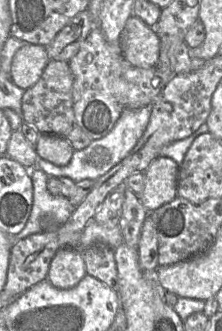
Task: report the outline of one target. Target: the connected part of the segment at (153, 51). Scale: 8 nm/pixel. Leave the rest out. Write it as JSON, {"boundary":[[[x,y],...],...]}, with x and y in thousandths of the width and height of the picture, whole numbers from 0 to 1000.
{"boundary":[[[590,48],[550,94],[541,142],[563,181],[613,205],[689,205],[716,181],[721,118],[689,85]]]}

